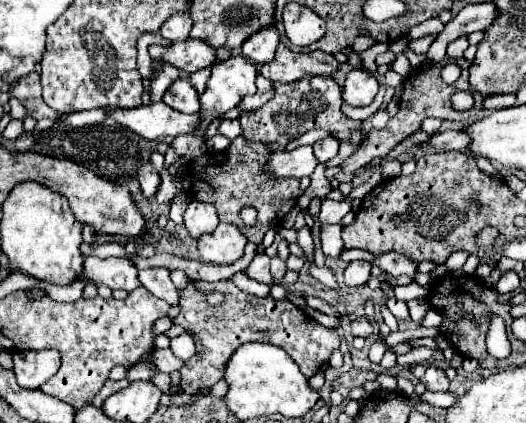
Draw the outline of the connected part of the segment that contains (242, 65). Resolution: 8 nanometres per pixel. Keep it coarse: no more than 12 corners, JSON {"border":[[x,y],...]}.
{"border":[[241,55],[211,67],[199,95],[201,119],[193,137],[211,121],[257,91],[257,69]]}

